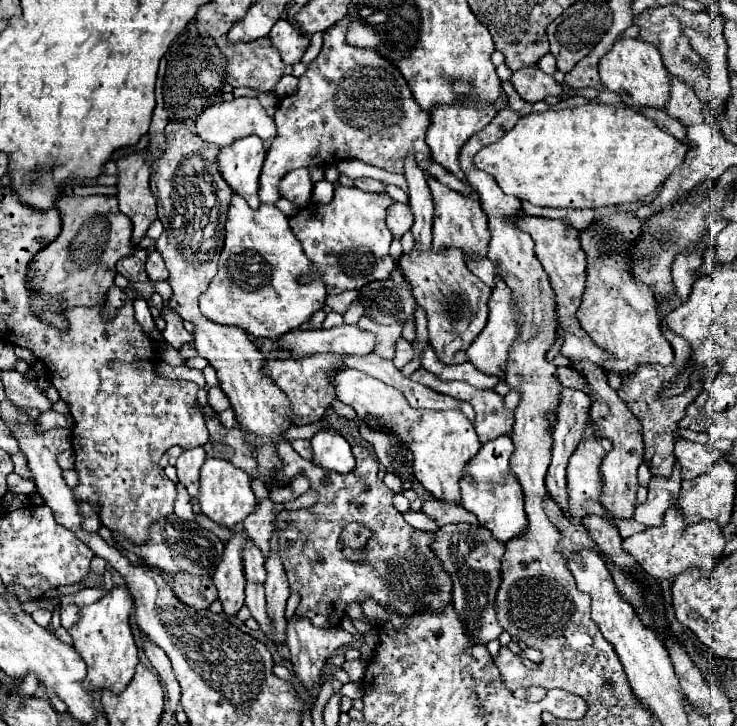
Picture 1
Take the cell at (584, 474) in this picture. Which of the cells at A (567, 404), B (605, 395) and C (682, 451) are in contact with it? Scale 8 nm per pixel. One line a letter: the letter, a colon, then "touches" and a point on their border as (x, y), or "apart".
A: touches (566, 477)
B: touches (601, 465)
C: apart

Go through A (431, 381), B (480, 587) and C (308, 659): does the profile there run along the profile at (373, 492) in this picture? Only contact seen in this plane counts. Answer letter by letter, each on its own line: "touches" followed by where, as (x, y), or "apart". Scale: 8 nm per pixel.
A: apart
B: touches (443, 566)
C: touches (314, 624)

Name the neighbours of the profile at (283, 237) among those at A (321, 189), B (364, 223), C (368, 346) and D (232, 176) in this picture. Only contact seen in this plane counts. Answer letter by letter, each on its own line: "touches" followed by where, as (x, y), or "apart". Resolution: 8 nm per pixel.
A: apart
B: touches (307, 256)
C: touches (288, 330)
D: touches (247, 201)

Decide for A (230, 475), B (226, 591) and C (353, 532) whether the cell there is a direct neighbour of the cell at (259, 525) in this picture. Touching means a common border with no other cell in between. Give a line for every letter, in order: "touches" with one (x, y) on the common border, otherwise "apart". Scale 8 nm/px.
A: touches (248, 514)
B: touches (246, 531)
C: apart

